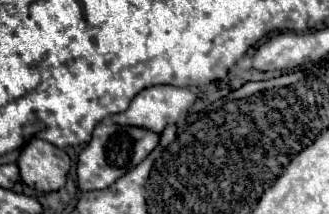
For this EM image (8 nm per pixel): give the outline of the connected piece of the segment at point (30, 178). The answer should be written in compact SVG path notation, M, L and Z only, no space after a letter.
M31 139L19 157L21 179L35 191L49 193L65 185L71 167L69 155L43 139Z

